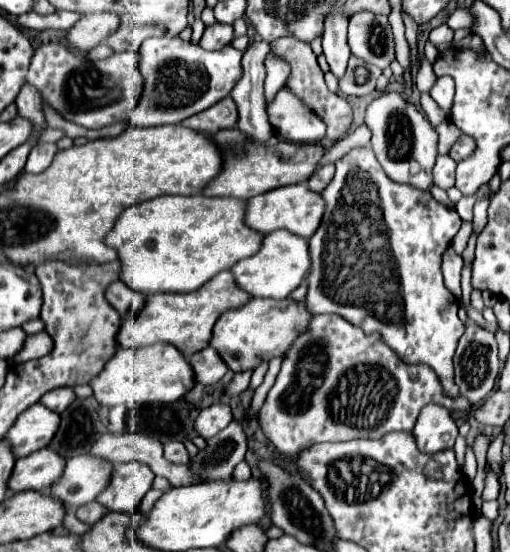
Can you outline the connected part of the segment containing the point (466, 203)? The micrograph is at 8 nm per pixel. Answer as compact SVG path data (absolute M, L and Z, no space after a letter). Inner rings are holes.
M483 185L481 191L479 191L475 197L461 197L461 201L459 201L455 207L457 207L457 213L459 213L459 217L461 217L463 221L473 223L473 205L475 205L475 201L477 201L479 197L483 197L483 193L487 193L487 191L489 191L487 185Z

